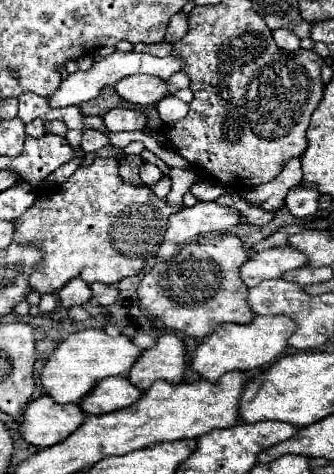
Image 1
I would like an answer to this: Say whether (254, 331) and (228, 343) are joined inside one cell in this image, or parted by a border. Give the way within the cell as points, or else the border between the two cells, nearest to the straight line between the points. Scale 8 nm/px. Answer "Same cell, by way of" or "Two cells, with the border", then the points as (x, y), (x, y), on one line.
Same cell, by way of (241, 336)

